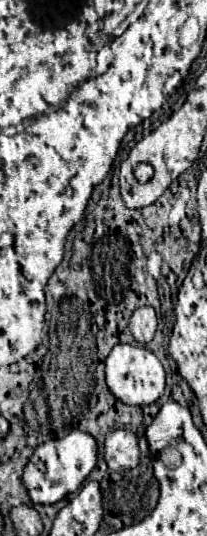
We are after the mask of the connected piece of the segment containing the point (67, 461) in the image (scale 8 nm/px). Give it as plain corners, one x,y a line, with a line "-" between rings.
73,430
65,438
43,442
35,448
29,464
23,472
23,484
27,486
27,492
33,502
37,504
55,504
63,500
65,496
77,492
83,484
83,480
91,474
91,470
97,464
97,442
91,434

